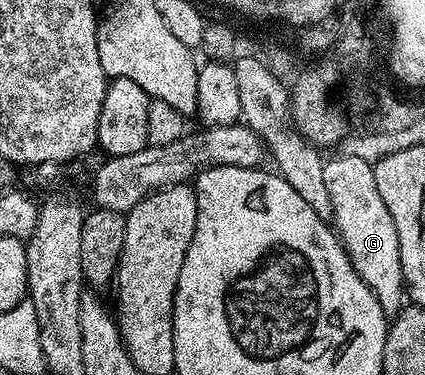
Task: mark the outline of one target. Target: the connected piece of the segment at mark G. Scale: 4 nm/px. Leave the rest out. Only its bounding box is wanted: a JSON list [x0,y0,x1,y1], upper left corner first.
[323,154,408,318]

